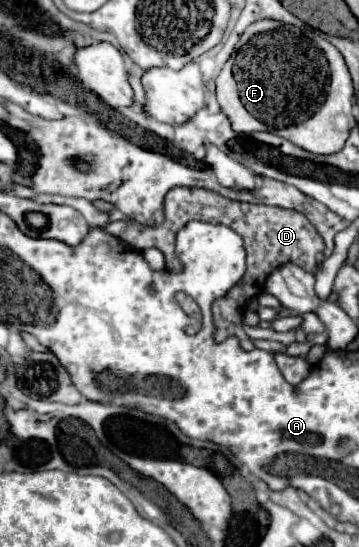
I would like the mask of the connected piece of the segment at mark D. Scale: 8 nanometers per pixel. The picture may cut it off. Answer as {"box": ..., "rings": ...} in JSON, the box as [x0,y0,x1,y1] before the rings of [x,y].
{"box":[104,187,324,351],"rings":[[[174,187],[168,191],[166,201],[164,201],[164,223],[146,227],[136,221],[114,221],[108,223],[104,229],[110,235],[116,235],[122,243],[136,251],[144,251],[148,247],[156,247],[164,253],[166,257],[166,267],[170,271],[182,271],[182,263],[174,255],[174,241],[176,233],[190,221],[208,221],[208,223],[220,223],[230,229],[234,229],[242,239],[244,247],[248,253],[248,269],[238,285],[234,285],[222,299],[214,301],[212,311],[214,311],[214,323],[216,323],[216,333],[214,339],[216,343],[236,335],[240,339],[240,347],[244,351],[252,351],[254,343],[252,339],[244,333],[242,329],[242,313],[252,297],[258,297],[264,291],[264,283],[272,271],[282,267],[284,263],[294,263],[306,271],[316,271],[318,267],[318,257],[324,251],[324,241],[320,233],[314,229],[314,225],[306,219],[306,215],[292,211],[292,209],[282,209],[282,207],[270,207],[262,203],[240,203],[240,201],[230,201],[214,191],[200,189],[200,187]]]}

